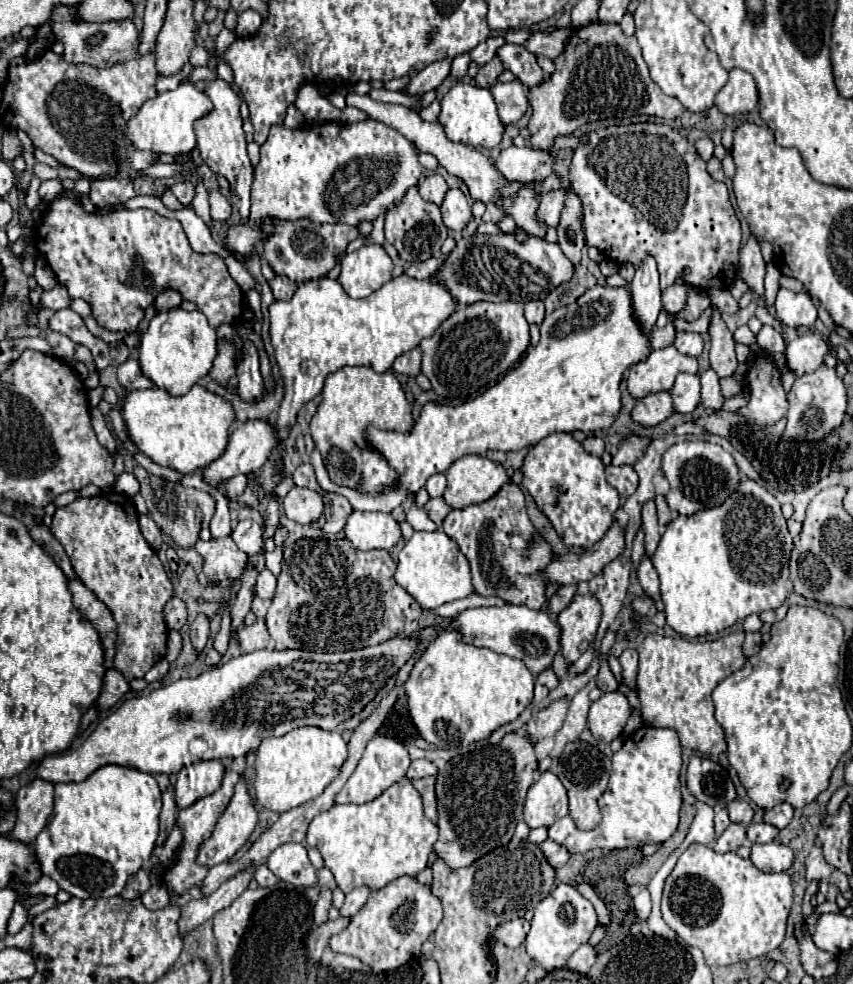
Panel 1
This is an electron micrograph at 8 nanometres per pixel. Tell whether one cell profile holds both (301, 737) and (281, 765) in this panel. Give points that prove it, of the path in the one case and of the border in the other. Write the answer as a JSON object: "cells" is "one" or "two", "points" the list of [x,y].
{"cells":"one","points":[[284,760]]}

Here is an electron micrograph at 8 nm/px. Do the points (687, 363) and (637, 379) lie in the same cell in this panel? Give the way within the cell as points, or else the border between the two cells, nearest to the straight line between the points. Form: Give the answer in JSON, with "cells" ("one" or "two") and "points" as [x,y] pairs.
{"cells":"one","points":[[678,358],[639,382]]}

